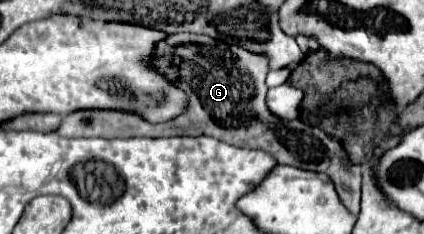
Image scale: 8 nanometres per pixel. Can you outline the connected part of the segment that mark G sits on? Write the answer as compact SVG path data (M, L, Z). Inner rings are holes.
M174 33L168 35L166 39L158 41L154 47L154 55L148 59L150 69L154 69L158 75L166 77L172 81L174 87L184 91L188 95L188 105L182 115L168 123L148 123L142 115L122 111L122 109L86 109L86 111L72 111L68 113L58 129L54 133L62 137L168 137L168 135L208 135L220 141L226 141L234 147L244 147L244 149L260 149L270 153L276 163L280 165L292 165L300 167L306 171L316 171L316 173L326 173L330 181L336 187L336 193L346 209L350 213L358 215L360 211L360 165L350 165L346 161L346 153L338 141L330 139L320 131L318 127L310 127L302 121L278 121L268 109L266 109L266 57L258 57L254 53L246 53L246 49L236 49L234 45L226 45L222 41L216 41L208 35L196 35L196 33Z

